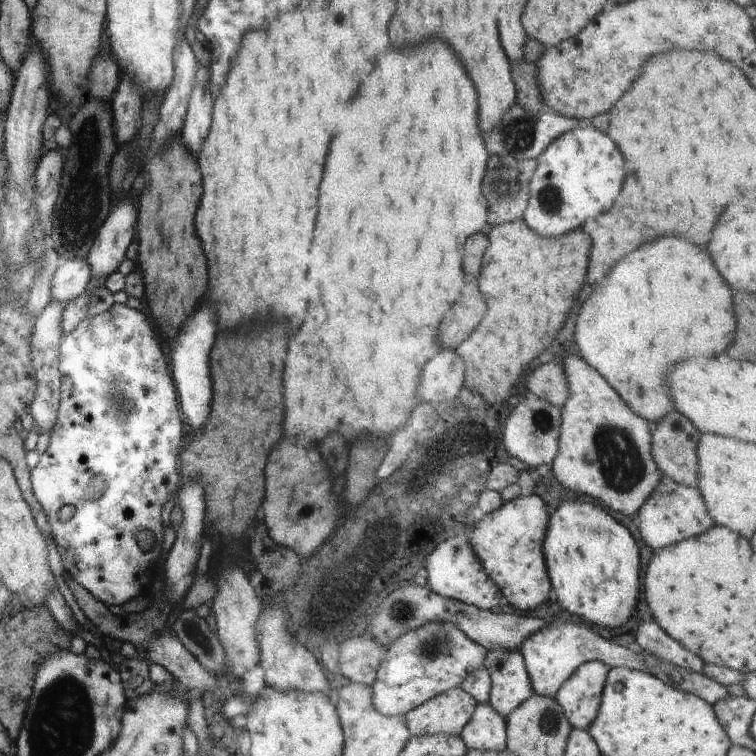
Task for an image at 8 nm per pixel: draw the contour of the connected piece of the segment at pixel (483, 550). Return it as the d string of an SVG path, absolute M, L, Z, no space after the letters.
M536 494L514 498L490 514L483 514L468 536L468 544L486 574L499 586L505 603L521 611L531 611L549 598L552 588L543 552L548 528L547 504Z

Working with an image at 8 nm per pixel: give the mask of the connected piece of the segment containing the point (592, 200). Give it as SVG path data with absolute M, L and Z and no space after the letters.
M582 123L578 128L558 136L535 161L535 170L529 182L529 200L522 218L532 230L542 236L554 238L566 234L576 226L582 226L586 218L594 218L596 214L608 210L614 198L620 194L624 180L624 158L618 152L616 144L590 123Z

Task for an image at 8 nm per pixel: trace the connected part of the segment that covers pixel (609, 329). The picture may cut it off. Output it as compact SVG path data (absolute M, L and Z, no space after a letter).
M668 236L632 250L594 288L594 294L588 296L578 312L574 348L584 362L588 362L588 366L592 366L618 392L632 412L653 425L666 414L676 411L666 382L670 368L674 368L678 360L686 360L690 356L710 358L720 354L732 342L734 328L732 294L710 254L696 244Z

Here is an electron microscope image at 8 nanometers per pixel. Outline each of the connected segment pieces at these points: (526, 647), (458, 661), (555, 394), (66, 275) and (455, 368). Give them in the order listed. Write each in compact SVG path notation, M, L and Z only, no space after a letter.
M565 622L559 626L548 623L542 630L528 636L519 648L522 653L533 692L540 696L555 698L562 684L574 674L574 671L585 662L600 661L609 667L626 667L638 672L648 673L642 656L635 647L623 647L600 636L600 632L592 632L584 622Z
M426 622L402 634L386 648L376 680L371 684L373 706L384 715L405 715L435 696L461 687L468 674L483 667L486 655L483 646L472 642L454 624Z
M558 360L542 363L534 368L526 382L527 388L533 396L548 401L559 409L564 406L570 396L568 380Z
M71 257L60 264L53 279L53 296L58 301L68 303L86 289L93 278L92 268L87 258Z
M444 350L426 362L418 382L417 394L421 401L437 405L451 399L456 400L464 387L464 380L462 360L454 352Z

